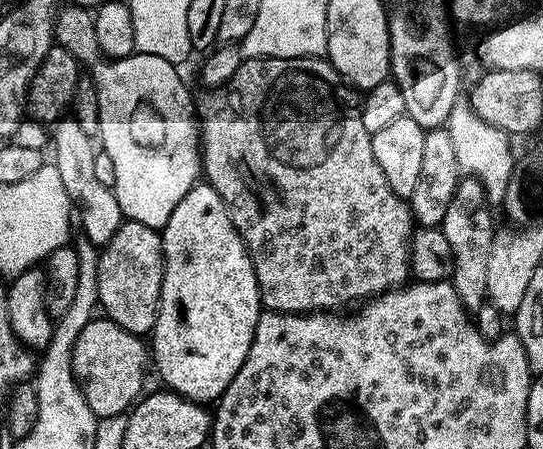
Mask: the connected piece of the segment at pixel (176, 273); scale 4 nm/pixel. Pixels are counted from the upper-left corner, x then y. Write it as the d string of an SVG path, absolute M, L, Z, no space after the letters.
M207 183L194 185L192 191L190 191L188 195L184 195L184 199L180 199L180 203L176 203L175 211L172 211L168 223L165 224L160 232L162 235L163 267L157 319L153 325L153 331L150 334L150 340L152 340L152 343L150 341L152 365L155 365L158 369L163 383L166 384L163 386L165 386L167 390L175 392L180 397L185 397L187 401L214 403L226 392L228 383L232 383L232 379L236 379L236 371L240 371L240 367L252 347L252 339L254 338L258 316L264 312L264 299L257 294L257 289L255 288L255 279L253 278L253 272L251 272L249 251L244 239L237 233L236 227L233 226L232 219L229 218L228 207L214 188Z

